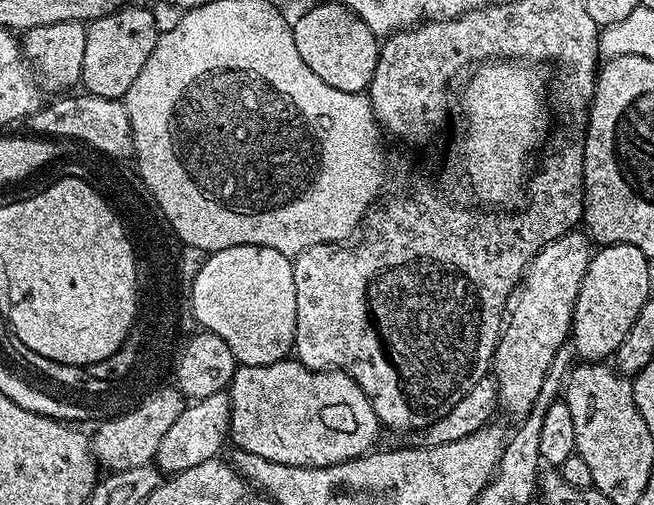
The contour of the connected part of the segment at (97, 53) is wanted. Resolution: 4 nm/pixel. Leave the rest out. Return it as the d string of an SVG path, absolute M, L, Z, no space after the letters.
M117 7L115 12L91 21L87 25L86 50L82 53L82 74L80 84L90 96L123 101L134 86L134 78L146 66L146 58L154 54L156 40L161 29L156 28L156 16L148 8Z

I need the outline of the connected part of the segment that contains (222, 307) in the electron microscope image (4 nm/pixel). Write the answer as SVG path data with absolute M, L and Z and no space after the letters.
M230 246L211 253L192 282L193 318L230 346L237 365L266 366L285 359L296 342L292 260L266 246Z

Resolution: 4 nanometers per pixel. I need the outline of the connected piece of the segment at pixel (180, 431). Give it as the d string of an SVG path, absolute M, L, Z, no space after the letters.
M227 391L218 394L210 394L210 398L193 400L178 414L177 420L166 430L166 435L162 437L162 443L156 451L154 461L161 473L171 474L190 470L190 466L199 466L207 460L217 459L221 455L220 447L224 440L229 439L228 423L230 422L231 402L228 401Z

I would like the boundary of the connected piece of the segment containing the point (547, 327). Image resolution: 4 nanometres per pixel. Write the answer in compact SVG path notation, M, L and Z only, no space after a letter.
M573 230L562 234L562 238L554 238L554 242L542 246L542 250L538 250L535 258L528 263L528 269L525 270L511 301L506 323L500 333L500 341L496 343L496 352L492 355L490 369L496 381L499 407L503 411L505 408L516 418L527 415L534 404L534 398L538 398L538 390L542 390L546 370L550 370L550 362L554 362L554 354L558 354L558 350L569 339L574 302L578 302L578 290L582 286L582 278L586 278L586 270L590 266L593 255L594 248L589 237L583 231Z

